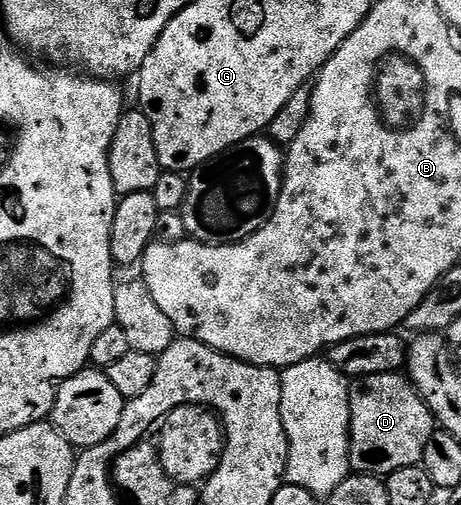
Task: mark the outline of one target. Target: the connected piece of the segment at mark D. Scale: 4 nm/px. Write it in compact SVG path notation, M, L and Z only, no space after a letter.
M400 373L391 375L367 375L355 380L348 388L350 397L350 461L352 471L357 475L386 477L403 467L423 464L426 441L436 430L438 424L426 405L424 398L416 392L411 379Z

